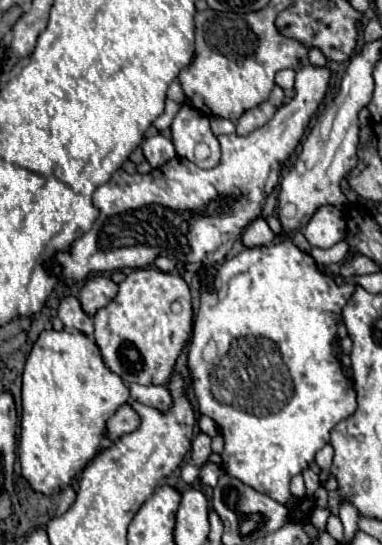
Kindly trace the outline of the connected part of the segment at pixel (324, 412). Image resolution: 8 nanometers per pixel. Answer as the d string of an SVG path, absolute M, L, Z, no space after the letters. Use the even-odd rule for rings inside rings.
M283 238L282 242L270 247L245 248L238 256L220 264L218 272L212 276L212 282L208 280L208 286L204 286L204 290L200 292L200 308L196 314L196 322L194 322L194 330L192 330L192 344L190 344L190 352L188 352L188 368L190 368L190 376L192 376L194 396L198 402L198 412L204 416L210 416L218 424L220 434L224 436L226 444L224 444L224 452L220 454L222 468L230 476L242 480L244 484L252 486L254 490L270 496L272 500L278 500L280 504L286 504L292 498L290 488L288 488L290 480L296 474L302 474L306 468L310 468L310 464L314 462L314 454L324 444L328 444L330 430L334 428L334 424L348 418L356 410L354 388L346 380L338 358L332 352L332 342L336 336L336 328L342 322L344 304L346 304L346 300L342 294L342 288L330 276L320 274L316 270L314 258L310 254L302 252L300 248L296 248L290 238Z

